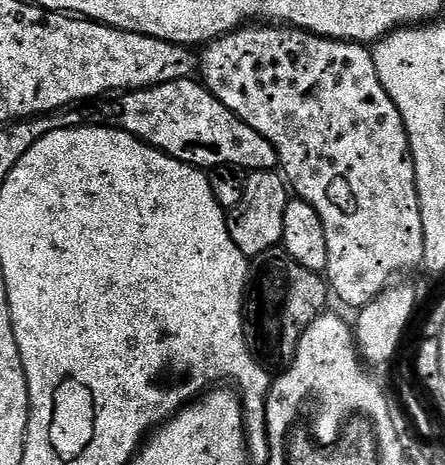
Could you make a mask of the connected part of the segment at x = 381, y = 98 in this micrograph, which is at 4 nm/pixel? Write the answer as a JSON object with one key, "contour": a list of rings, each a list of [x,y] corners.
{"contour":[[[246,24],[239,30],[232,30],[222,38],[208,43],[199,54],[200,81],[214,94],[235,116],[239,116],[259,136],[263,136],[273,145],[277,153],[280,173],[283,175],[290,191],[302,198],[323,220],[323,228],[327,232],[327,275],[329,289],[334,299],[338,298],[345,306],[360,308],[379,297],[386,286],[394,281],[396,274],[404,270],[420,267],[425,261],[423,248],[423,216],[419,208],[419,192],[415,184],[415,168],[413,158],[409,155],[409,141],[403,120],[399,116],[399,108],[391,104],[391,96],[383,92],[383,84],[379,84],[379,72],[375,72],[372,53],[360,42],[350,42],[340,38],[320,38],[318,34],[310,34],[308,30],[290,28],[284,24]]]}

